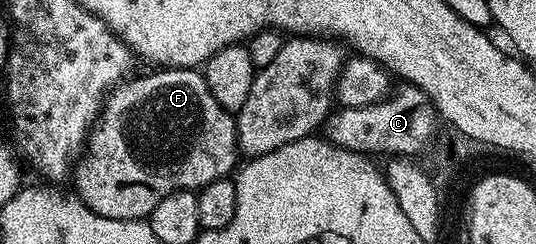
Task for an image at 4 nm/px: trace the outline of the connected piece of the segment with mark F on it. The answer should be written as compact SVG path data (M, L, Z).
M188 67L154 71L157 71L154 75L138 74L118 83L105 96L101 114L89 133L87 150L72 172L71 184L77 190L74 191L76 198L103 217L148 220L163 197L176 191L196 193L211 185L211 181L232 176L238 166L236 118L215 101L211 89L207 89L204 74Z

